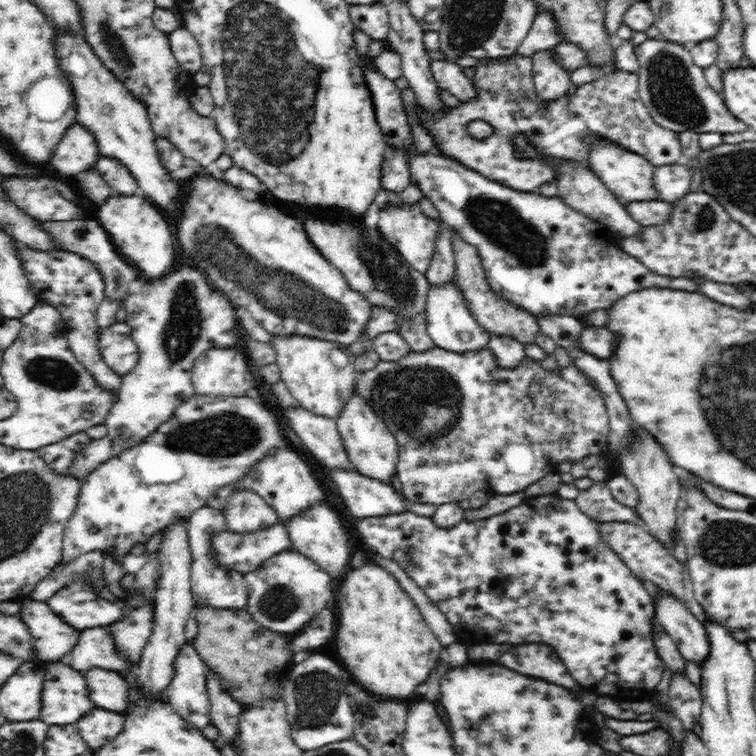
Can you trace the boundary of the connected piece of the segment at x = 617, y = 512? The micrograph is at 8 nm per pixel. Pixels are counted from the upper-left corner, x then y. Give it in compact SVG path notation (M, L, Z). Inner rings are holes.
M595 482L592 487L580 490L575 498L580 510L599 522L622 521L641 524L633 507L620 504L609 489L608 484Z

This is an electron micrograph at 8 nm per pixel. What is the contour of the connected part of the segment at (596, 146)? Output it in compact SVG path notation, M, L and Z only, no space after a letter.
M596 142L592 144L587 166L616 196L620 205L660 200L660 193L656 191L654 179L657 167L650 164L643 156L617 146L616 143Z

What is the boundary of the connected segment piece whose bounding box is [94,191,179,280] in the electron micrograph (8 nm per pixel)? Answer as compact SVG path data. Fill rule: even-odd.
M122 191L119 196L112 196L99 207L96 207L96 220L102 224L110 236L110 241L118 247L118 253L122 255L139 272L139 278L151 277L152 280L160 280L165 273L173 268L179 261L179 255L173 246L173 235L170 233L170 225L164 220L163 214L156 209L152 202L140 193L133 196L125 196Z

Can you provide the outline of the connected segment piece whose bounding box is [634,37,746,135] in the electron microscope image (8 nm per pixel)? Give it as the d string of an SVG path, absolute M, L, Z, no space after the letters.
M659 37L644 40L634 50L640 65L639 96L659 125L678 133L690 130L696 134L718 132L722 135L746 130L744 124L728 112L718 92L710 88L703 68L695 66L689 47Z

